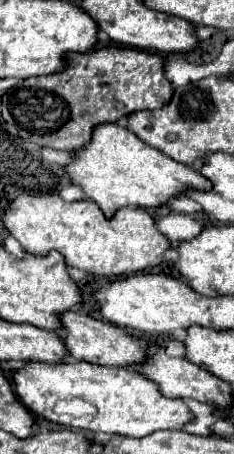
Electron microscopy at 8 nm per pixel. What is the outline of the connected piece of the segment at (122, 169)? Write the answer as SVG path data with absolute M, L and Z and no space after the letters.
M97 124L93 128L91 142L81 146L81 150L73 150L71 162L63 170L71 182L77 184L89 200L97 202L107 216L123 206L157 208L187 188L211 188L211 184L191 166L175 162L117 124Z

